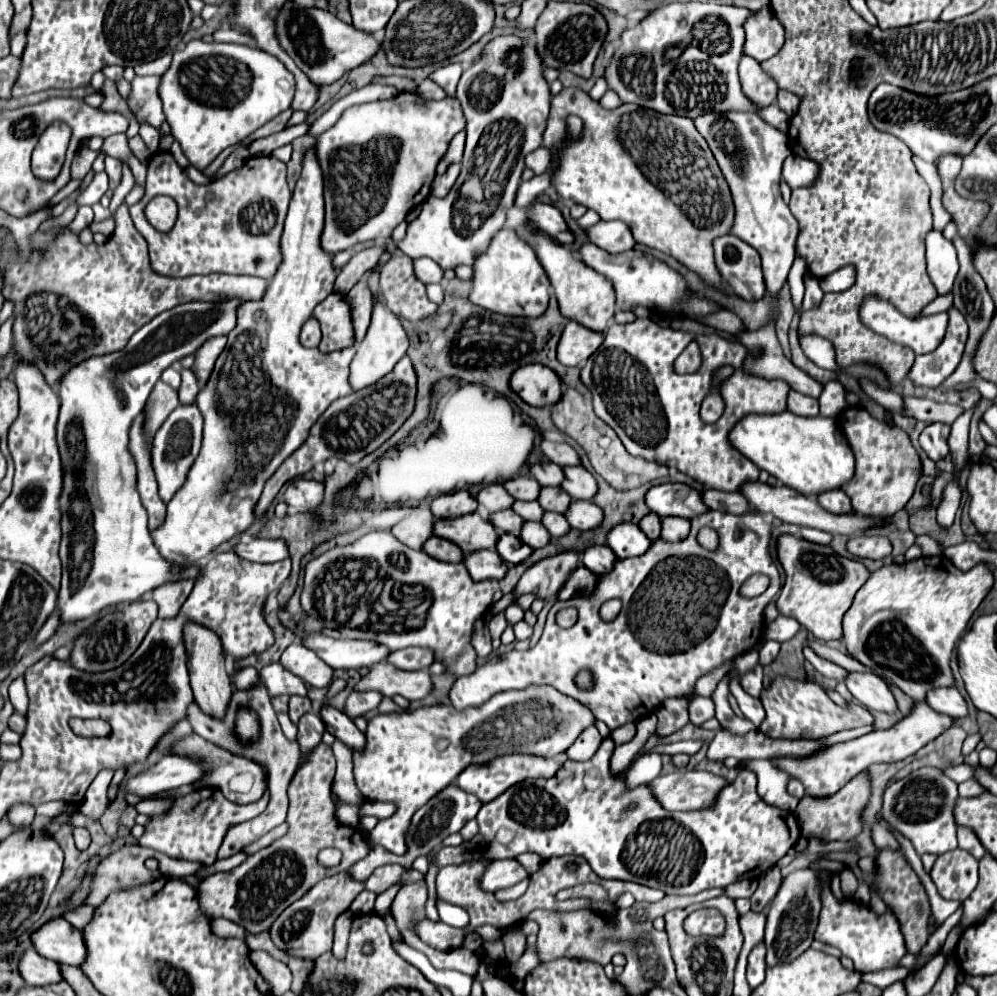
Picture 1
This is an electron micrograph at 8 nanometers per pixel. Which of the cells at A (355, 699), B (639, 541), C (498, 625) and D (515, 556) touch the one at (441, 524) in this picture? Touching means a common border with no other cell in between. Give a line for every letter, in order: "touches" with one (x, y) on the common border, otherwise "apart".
A: apart
B: apart
C: apart
D: touches (495, 540)

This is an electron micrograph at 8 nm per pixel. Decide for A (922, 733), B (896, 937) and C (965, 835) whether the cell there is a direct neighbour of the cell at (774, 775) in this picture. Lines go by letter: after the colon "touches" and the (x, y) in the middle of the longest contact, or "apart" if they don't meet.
A: touches (781, 769)
B: apart
C: apart

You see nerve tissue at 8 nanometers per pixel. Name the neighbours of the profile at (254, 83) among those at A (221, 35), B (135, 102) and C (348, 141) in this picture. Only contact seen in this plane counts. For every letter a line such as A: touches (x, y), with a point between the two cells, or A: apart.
A: touches (236, 43)
B: touches (160, 100)
C: apart

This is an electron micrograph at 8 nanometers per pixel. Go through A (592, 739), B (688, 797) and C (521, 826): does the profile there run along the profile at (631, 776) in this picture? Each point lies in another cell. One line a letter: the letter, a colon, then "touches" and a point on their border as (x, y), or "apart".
A: apart
B: touches (653, 778)
C: touches (631, 789)

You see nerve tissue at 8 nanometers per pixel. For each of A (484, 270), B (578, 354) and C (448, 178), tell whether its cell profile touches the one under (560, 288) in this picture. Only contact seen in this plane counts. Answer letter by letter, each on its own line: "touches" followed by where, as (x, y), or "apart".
A: touches (544, 269)
B: touches (586, 327)
C: apart

